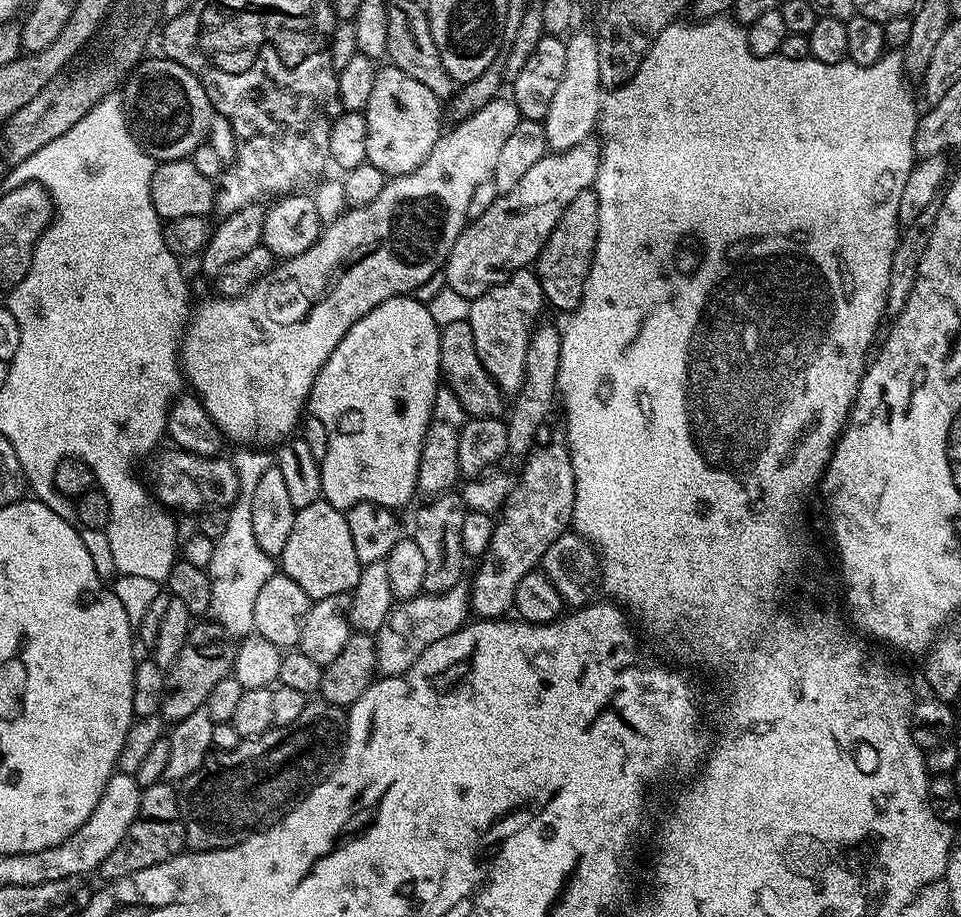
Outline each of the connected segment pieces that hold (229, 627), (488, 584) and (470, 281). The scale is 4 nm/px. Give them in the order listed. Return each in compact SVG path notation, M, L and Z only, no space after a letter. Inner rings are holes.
M239 494L228 508L226 531L217 538L214 558L210 558L210 616L234 638L243 638L254 629L254 602L258 590L266 586L266 578L274 574L274 560L258 546L254 538L254 525L250 515L250 494Z
M533 450L523 461L524 469L520 472L520 481L519 478L515 481L513 490L506 498L503 509L499 513L494 538L483 556L479 557L480 566L473 574L472 580L470 576L468 602L471 611L479 619L494 620L503 617L507 613L504 611L512 608L514 590L518 590L518 582L522 582L522 578L526 578L526 574L537 571L546 550L553 546L559 536L569 531L574 514L574 494L576 493L574 466L570 462L570 454L567 450L548 451L552 450Z
M589 138L565 152L546 154L526 170L514 190L497 195L490 210L471 221L454 242L442 269L447 287L473 301L486 294L486 290L506 282L519 268L528 268L540 255L554 226L558 226L562 210L566 210L582 190L595 185L600 149L595 139Z

